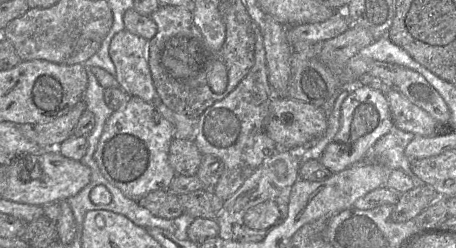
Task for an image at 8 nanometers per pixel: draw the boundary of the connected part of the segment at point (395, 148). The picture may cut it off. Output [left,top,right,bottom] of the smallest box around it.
[368,125,425,186]

